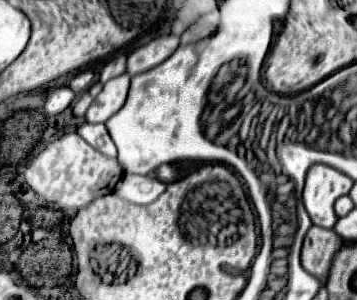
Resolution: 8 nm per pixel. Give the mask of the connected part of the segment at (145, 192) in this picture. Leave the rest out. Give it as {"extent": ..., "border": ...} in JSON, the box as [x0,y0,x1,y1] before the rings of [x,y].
{"extent":[116,175,166,205],"border":[[[124,175],[116,185],[116,195],[122,199],[136,203],[136,205],[148,205],[166,189],[166,183],[152,179],[148,175]]]}

